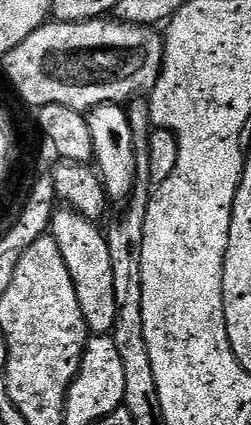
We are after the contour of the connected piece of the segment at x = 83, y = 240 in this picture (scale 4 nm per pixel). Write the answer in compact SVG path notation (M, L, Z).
M62 207L50 221L49 232L60 247L60 255L64 255L68 275L72 275L72 287L76 287L87 330L94 335L110 335L116 323L116 290L112 288L112 255L108 255L105 232L98 228L95 222Z

